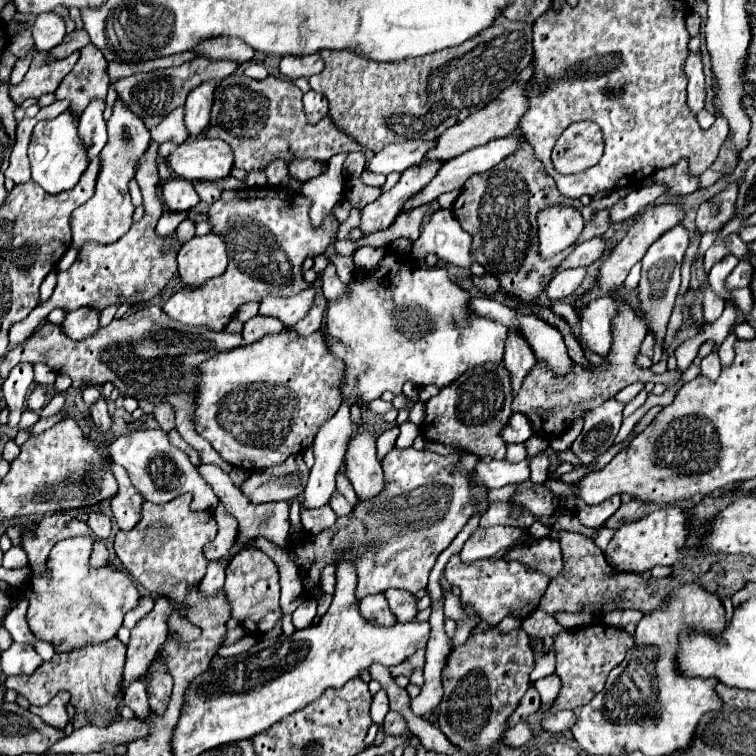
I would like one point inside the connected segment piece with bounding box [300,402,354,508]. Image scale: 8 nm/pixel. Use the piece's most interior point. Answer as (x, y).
(329, 446)

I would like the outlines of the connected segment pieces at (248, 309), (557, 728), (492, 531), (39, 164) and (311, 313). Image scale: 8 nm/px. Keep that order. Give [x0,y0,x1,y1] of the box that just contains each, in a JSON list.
[[236,301,260,323],[544,712,574,732],[462,526,524,562],[28,110,88,194],[290,290,328,336]]

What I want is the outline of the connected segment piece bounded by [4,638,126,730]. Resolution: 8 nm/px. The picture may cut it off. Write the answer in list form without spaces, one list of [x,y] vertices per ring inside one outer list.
[[[112,638],[102,644],[86,644],[82,648],[64,652],[54,656],[50,662],[44,662],[34,674],[30,676],[8,676],[4,686],[18,690],[20,696],[24,696],[30,704],[44,706],[48,704],[58,692],[70,694],[70,704],[74,706],[74,718],[72,726],[74,730],[94,724],[94,726],[108,726],[114,720],[120,718],[122,708],[122,670],[126,662],[126,646]]]

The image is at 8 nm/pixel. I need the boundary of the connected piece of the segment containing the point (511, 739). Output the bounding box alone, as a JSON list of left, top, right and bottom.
[504,726,532,748]

